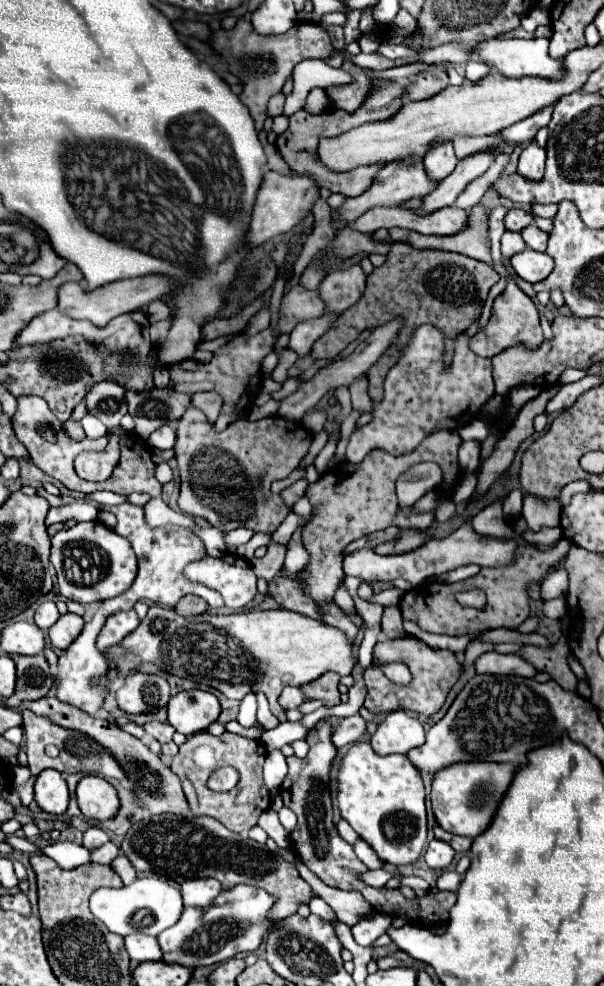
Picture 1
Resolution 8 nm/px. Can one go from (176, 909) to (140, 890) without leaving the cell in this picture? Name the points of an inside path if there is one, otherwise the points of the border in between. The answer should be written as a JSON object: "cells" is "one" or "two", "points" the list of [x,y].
{"cells":"one","points":[[156,902]]}

